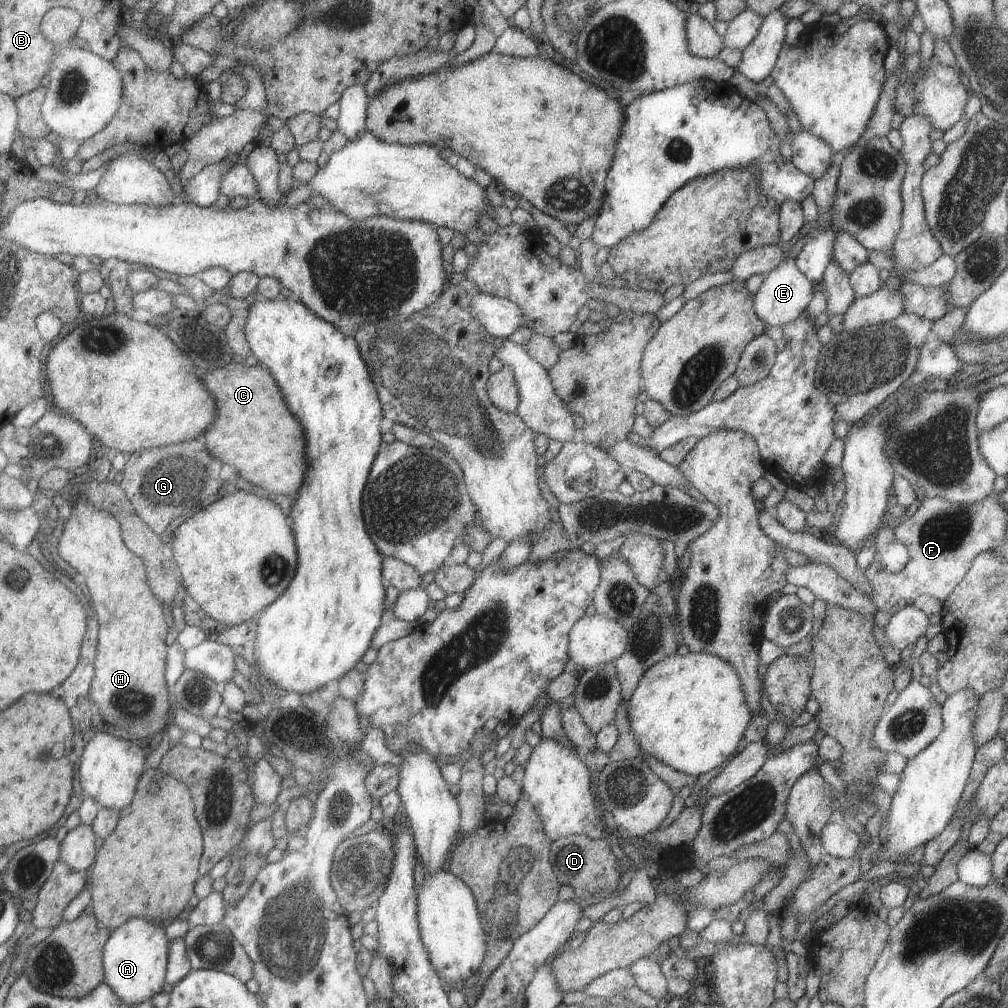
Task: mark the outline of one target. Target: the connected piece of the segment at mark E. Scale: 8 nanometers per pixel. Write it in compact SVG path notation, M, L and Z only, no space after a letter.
M790 257L783 259L768 272L753 295L753 312L765 325L781 326L790 323L805 313L814 289L813 283L796 267L795 260Z

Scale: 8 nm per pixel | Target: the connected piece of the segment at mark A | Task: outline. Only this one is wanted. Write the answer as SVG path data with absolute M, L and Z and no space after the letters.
M145 917L127 919L112 931L104 948L104 967L107 984L121 997L125 1004L139 1004L161 990L165 976L165 960L168 960L167 938L161 927Z

